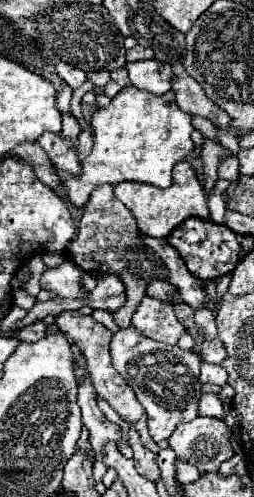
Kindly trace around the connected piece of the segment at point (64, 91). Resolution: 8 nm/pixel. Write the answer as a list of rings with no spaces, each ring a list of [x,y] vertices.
[[[62,84],[62,88],[56,94],[56,108],[64,114],[70,112],[70,100],[72,100],[72,88],[68,84]]]

